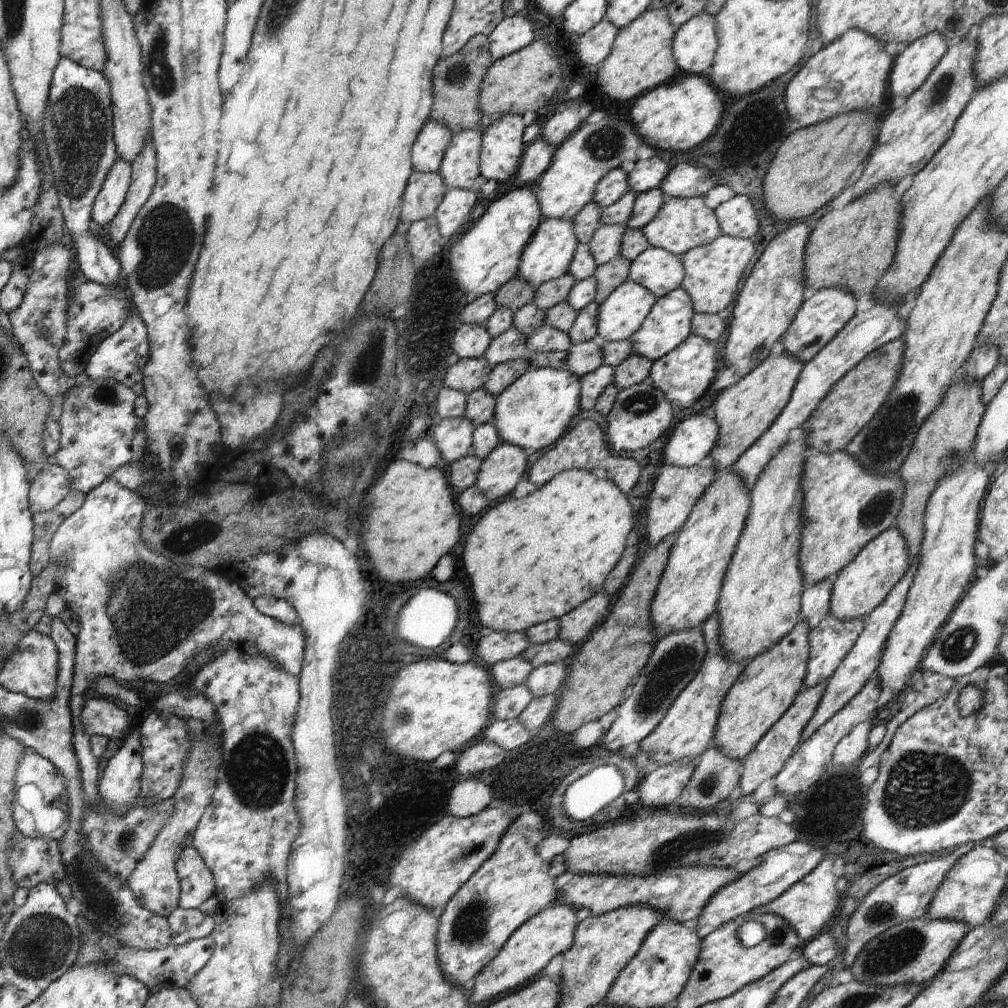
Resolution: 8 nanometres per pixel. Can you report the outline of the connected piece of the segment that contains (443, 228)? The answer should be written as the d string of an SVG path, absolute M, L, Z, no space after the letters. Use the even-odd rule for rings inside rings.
M448 189L434 216L442 236L452 238L458 234L462 224L470 225L470 213L476 204L477 195L468 189Z

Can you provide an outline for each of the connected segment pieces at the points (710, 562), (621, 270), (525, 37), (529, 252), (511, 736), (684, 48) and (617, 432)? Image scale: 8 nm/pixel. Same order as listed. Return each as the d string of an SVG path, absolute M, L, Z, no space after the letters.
M723 471L695 502L688 520L677 531L676 542L671 548L666 568L650 605L651 623L656 640L674 631L700 627L711 614L716 612L728 565L744 530L745 518L751 503L749 492L738 475Z
M620 256L606 264L597 265L593 274L597 280L597 293L593 302L600 306L613 290L628 280L630 269L631 262Z
M520 14L503 17L502 22L488 35L489 51L493 61L522 50L534 41L534 29Z
M544 219L540 221L521 254L518 276L529 282L535 289L545 282L564 276L569 272L578 243L579 240L573 231L572 220Z
M516 719L492 721L485 728L485 740L494 743L504 750L514 750L526 744L533 733Z
M704 12L680 25L672 43L678 70L691 75L706 74L712 66L717 48L715 18Z
M642 382L619 390L606 422L605 438L608 444L620 452L636 452L638 448L644 448L660 438L662 432L672 424L672 406L661 390Z

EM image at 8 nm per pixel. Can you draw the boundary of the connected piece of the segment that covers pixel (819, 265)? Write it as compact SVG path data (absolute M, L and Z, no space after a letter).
M882 183L875 189L854 199L842 210L831 210L817 220L816 228L810 233L803 258L803 277L806 288L827 289L834 287L844 289L854 295L856 300L873 292L880 277L888 270L895 257L896 243L899 235L899 222L902 205L894 198L895 184Z

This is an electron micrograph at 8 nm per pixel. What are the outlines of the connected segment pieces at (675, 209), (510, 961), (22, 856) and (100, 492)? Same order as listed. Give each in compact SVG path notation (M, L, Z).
M669 197L660 207L656 218L644 228L642 234L650 247L660 247L676 256L700 245L707 245L721 235L721 228L714 211L704 205L702 197Z
M552 904L544 907L516 929L500 952L475 976L467 1001L480 1004L530 983L556 954L565 953L572 946L576 926L576 911L573 907Z
M20 832L9 851L8 866L17 888L31 889L40 883L55 885L64 878L65 866L59 842L25 837Z
M108 476L101 485L85 494L83 505L62 521L49 542L51 560L59 564L55 592L64 599L67 608L77 614L80 625L75 636L75 665L70 686L72 712L83 709L85 690L95 679L112 677L119 682L149 680L158 684L169 683L207 649L212 649L211 658L214 660L241 642L254 645L272 663L298 677L305 647L302 627L299 624L288 626L263 615L242 587L215 571L177 565L150 550L139 533L139 524L148 506L144 498Z

